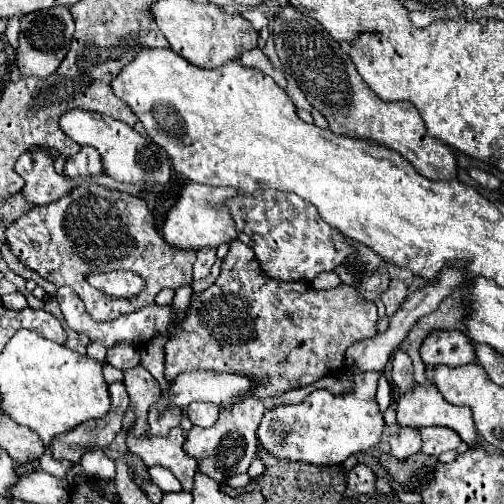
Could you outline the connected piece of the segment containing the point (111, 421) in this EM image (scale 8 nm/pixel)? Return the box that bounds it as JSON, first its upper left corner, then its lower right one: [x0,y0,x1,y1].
[50,382,130,464]

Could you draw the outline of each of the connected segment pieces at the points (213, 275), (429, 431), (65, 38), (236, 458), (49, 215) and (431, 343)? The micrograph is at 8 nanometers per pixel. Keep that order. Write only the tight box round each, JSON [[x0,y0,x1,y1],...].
[[192,260,220,292],[422,426,460,456],[16,6,74,78],[184,396,286,484],[6,182,196,322],[420,330,476,366]]

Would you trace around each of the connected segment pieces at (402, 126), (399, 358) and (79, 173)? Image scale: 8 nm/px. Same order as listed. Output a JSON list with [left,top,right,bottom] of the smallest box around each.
[[272,6,456,180],[392,350,414,392],[64,146,100,182]]

